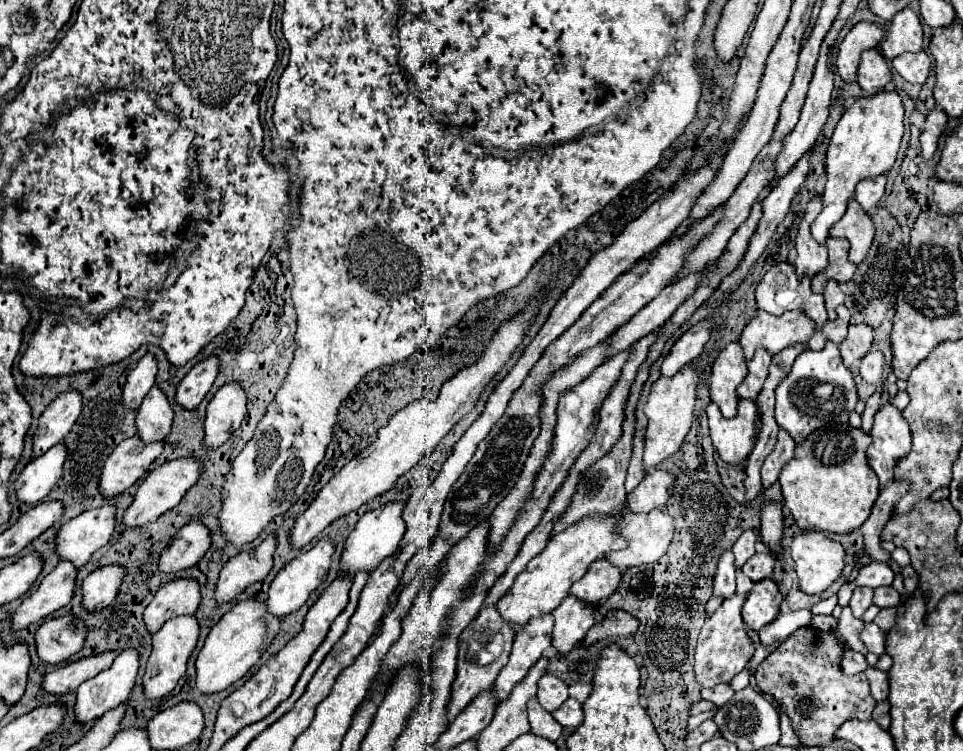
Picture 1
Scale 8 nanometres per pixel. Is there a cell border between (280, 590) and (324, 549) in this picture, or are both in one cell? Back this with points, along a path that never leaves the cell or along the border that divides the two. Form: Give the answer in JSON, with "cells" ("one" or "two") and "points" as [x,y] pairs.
{"cells":"one","points":[[308,575]]}

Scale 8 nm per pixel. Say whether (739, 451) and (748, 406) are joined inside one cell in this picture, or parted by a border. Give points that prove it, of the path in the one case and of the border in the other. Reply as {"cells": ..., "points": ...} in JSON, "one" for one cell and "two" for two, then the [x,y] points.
{"cells":"one","points":[[744,437]]}

